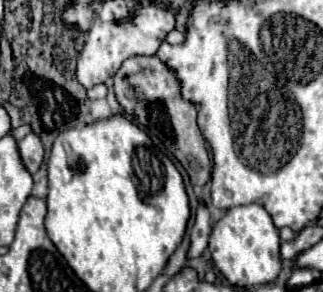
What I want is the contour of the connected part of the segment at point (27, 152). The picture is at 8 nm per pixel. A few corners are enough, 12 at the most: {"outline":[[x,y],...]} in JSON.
{"outline":[[34,132],[18,142],[22,162],[36,174],[44,146]]}

